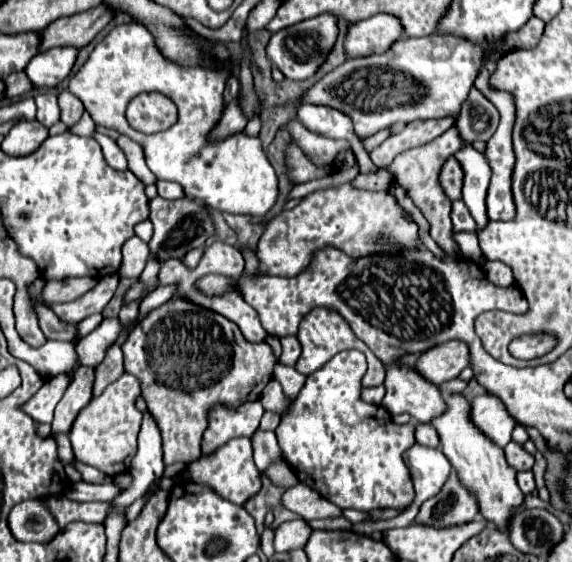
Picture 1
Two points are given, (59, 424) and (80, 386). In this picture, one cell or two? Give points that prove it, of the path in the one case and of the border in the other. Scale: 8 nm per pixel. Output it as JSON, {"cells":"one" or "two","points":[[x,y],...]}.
{"cells":"one","points":[[60,419]]}

